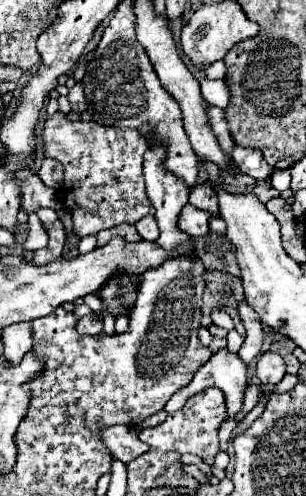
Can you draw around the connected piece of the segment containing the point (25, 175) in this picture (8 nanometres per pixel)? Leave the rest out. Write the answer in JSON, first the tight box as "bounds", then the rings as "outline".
{"bounds":[17,170,63,212],"outline":[[[19,170],[17,180],[21,186],[21,208],[25,212],[37,212],[41,206],[55,206],[55,210],[63,208],[57,190],[47,188],[31,170]]]}

